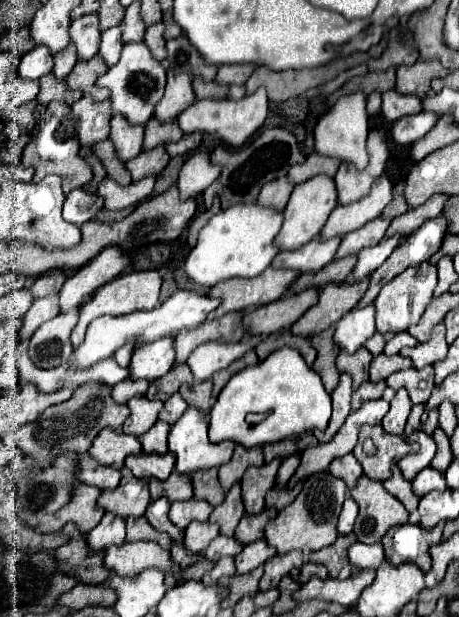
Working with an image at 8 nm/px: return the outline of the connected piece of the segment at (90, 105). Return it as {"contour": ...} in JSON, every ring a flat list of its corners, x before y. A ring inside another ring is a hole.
{"contour":[[83,96,71,106,73,118,79,122,79,140,81,146,95,146,105,136,109,136,109,120,111,120,111,102,95,102,91,96]]}

